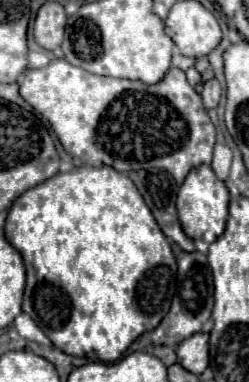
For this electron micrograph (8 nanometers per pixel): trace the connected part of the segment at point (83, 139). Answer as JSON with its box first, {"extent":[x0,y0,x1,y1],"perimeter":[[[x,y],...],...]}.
{"extent":[20,60,216,184],"perimeter":[[[52,60],[46,68],[28,70],[20,78],[20,96],[50,122],[64,150],[84,164],[106,164],[118,172],[164,168],[178,184],[182,184],[192,168],[212,162],[216,128],[212,120],[208,122],[208,110],[204,108],[200,94],[196,94],[184,72],[178,68],[170,68],[158,84],[148,86],[144,82],[96,76],[66,60]]]}

